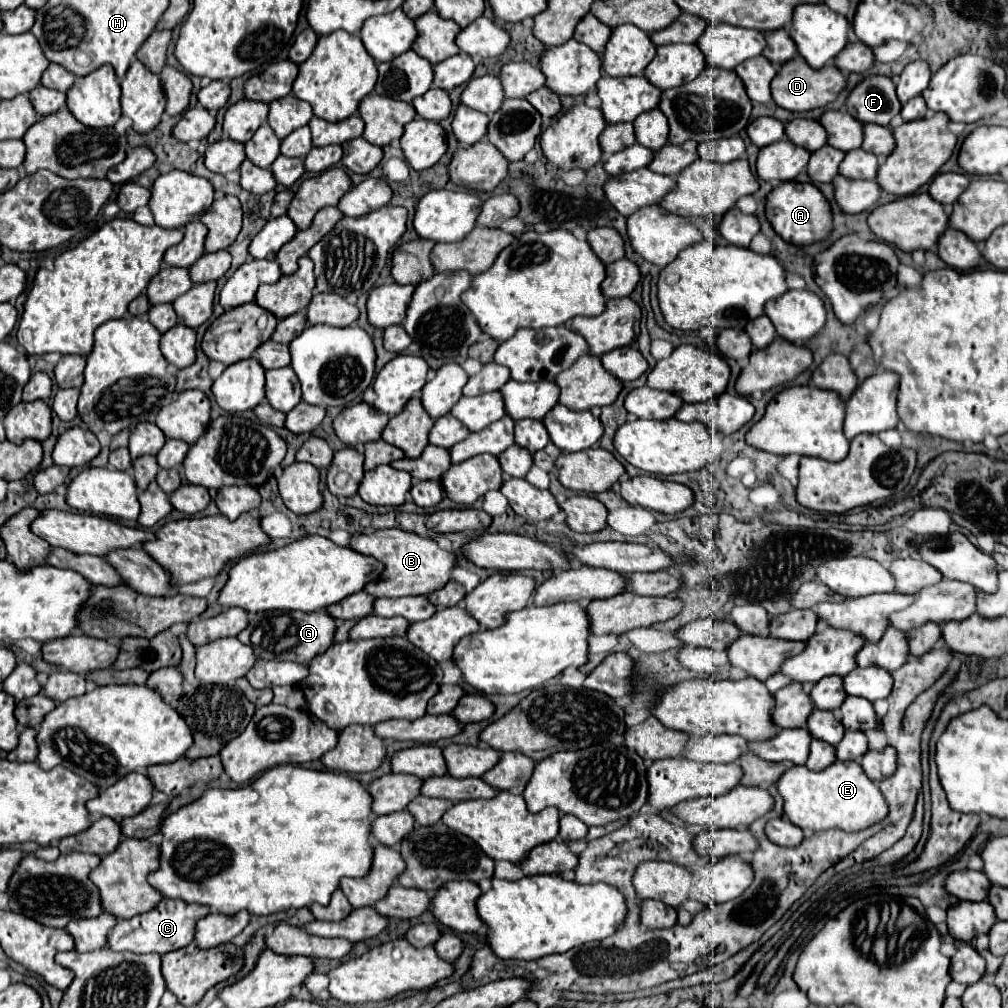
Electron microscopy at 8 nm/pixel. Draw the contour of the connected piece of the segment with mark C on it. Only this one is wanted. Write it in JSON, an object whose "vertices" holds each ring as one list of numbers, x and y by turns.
{"vertices":[[161,899,157,907,147,913,135,915,131,919,119,919,107,935,107,947,113,951,131,951,131,953,169,953,181,949,193,941,195,921,205,917,209,909,205,905,185,903,179,899]]}

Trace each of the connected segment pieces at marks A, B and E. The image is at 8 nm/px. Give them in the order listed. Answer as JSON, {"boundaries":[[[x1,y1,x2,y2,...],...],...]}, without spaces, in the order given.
{"boundaries":[[[785,181,767,195,767,219,773,229,787,241,799,247,823,243,833,233,833,213,827,197,811,183]],[[379,529,371,533,353,535,349,547,363,555,371,555,383,563,379,579,365,585,365,593,373,597,405,597,405,595,427,595,441,589,449,581,449,571,455,567,455,555,443,551,433,539,401,529]],[[835,761,823,771,811,771,803,765,795,765,787,769,775,785,783,797,783,811,787,819,801,829,823,831,837,827,843,831,861,831,887,815,887,803,881,791,869,781,861,765,855,761]]]}

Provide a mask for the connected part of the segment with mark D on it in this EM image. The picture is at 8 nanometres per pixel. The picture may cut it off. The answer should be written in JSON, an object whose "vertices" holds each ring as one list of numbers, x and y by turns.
{"vertices":[[797,57,793,61,787,61,775,75,775,79,771,81,771,95,779,107,801,113,833,103,845,89,845,85,847,79,839,69,835,69,835,65,827,65,827,69,811,69,807,61,803,61,803,57]]}

